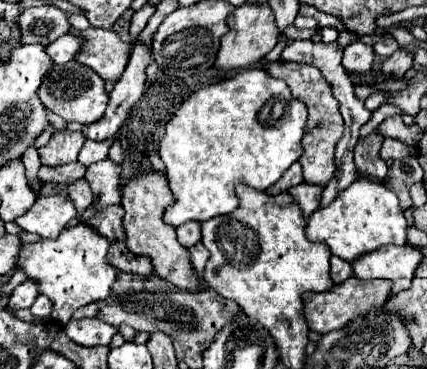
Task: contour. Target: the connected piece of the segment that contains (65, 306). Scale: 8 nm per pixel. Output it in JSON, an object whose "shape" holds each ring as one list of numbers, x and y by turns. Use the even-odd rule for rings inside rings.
{"shape":[[77,224,73,228,65,228,55,240,25,244,19,252,17,264,23,266,29,278,39,282,39,292,53,302,51,318,59,324,67,324,77,308,111,296,111,284,117,280,119,270,109,264,107,250,109,240,105,236,99,236,99,232,89,224]]}

